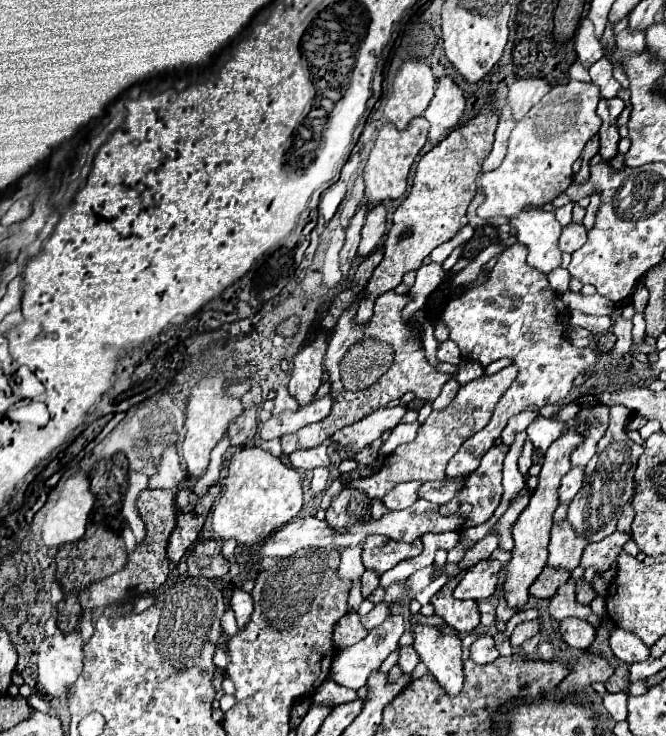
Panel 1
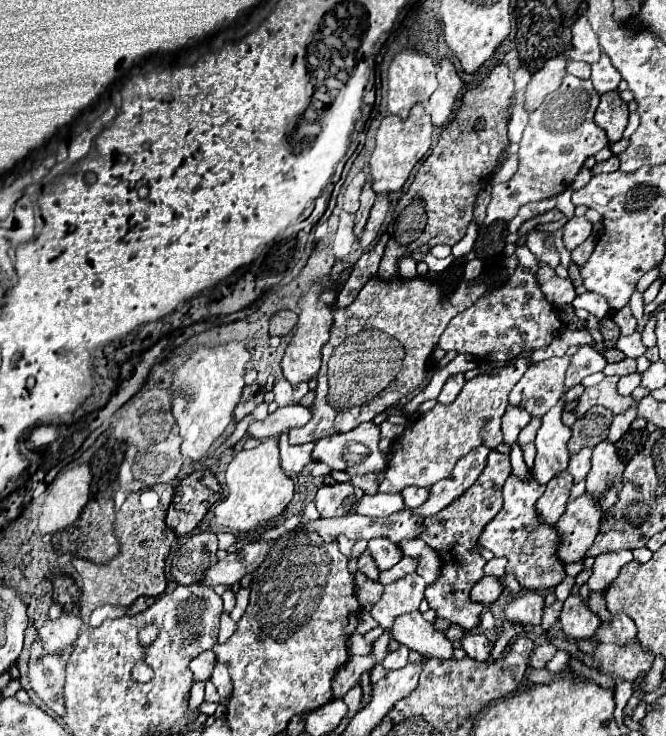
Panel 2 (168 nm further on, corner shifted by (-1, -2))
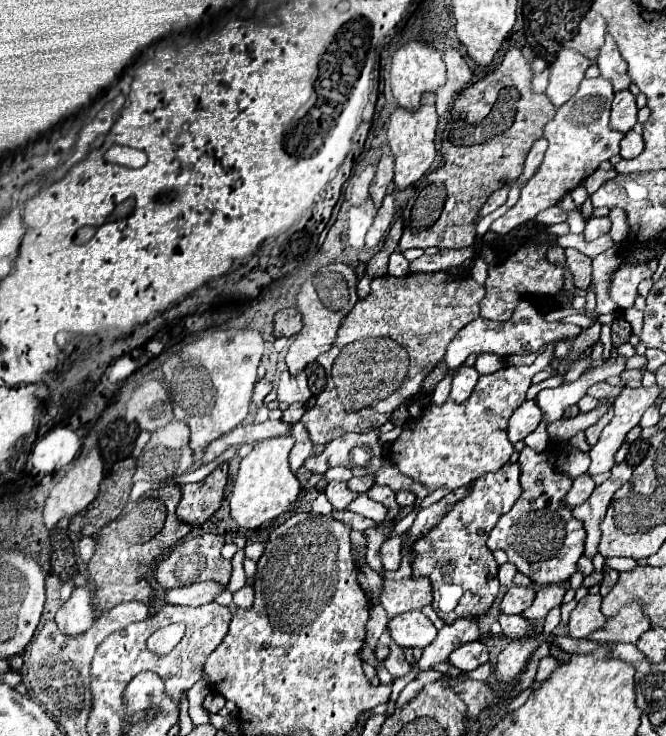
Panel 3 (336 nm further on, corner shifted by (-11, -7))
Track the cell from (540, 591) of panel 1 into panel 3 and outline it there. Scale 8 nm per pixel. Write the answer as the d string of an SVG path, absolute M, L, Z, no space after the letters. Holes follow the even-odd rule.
M529 447L521 451L519 465L523 493L511 511L499 517L487 539L487 547L491 551L503 549L519 573L527 575L535 585L565 583L577 571L577 561L583 555L585 543L583 525L573 519L567 507L561 505L561 499L573 481L555 471L555 459L557 451L535 453Z

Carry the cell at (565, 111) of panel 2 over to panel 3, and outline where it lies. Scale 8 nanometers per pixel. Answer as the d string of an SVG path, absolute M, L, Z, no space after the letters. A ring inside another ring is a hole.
M597 77L597 79L583 79L577 93L557 109L555 117L551 121L545 123L543 127L543 137L549 141L549 147L545 151L545 159L541 163L541 167L537 169L537 173L525 183L525 187L521 189L521 197L519 201L503 215L499 217L497 221L493 221L491 225L491 231L499 233L499 235L505 235L509 233L513 227L525 223L525 221L531 221L539 211L547 209L547 207L553 207L557 205L557 201L571 193L577 185L581 185L581 181L585 181L591 173L595 173L595 169L603 163L603 161L609 161L613 155L619 155L619 141L625 137L623 133L617 133L613 129L609 129L609 111L611 111L611 101L613 101L613 87L611 83L607 83L605 79Z

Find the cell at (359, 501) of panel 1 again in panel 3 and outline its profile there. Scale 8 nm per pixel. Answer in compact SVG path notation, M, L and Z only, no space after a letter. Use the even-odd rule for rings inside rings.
M329 481L329 485L327 485L327 489L325 489L325 495L327 495L327 499L329 499L329 503L333 505L333 509L339 509L339 511L343 511L343 509L347 509L347 505L359 495L359 493L355 493L355 491L351 491L349 487L347 487L347 483L339 483L339 481Z

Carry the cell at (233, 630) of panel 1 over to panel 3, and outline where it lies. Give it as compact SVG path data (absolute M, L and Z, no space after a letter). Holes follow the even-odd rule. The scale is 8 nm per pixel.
M239 549L239 551L235 553L235 557L231 559L231 563L233 563L233 575L231 575L229 583L227 583L227 587L229 587L229 591L231 591L231 593L237 593L237 591L245 585L243 559L245 559L245 551L243 551L243 549Z

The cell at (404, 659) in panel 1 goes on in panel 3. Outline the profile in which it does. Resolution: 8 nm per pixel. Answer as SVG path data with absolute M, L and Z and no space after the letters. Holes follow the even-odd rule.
M388 630L381 635L378 642L385 643L390 648L390 655L385 659L385 669L387 669L393 677L403 677L403 675L411 673L413 665L405 659L401 647L392 640Z

